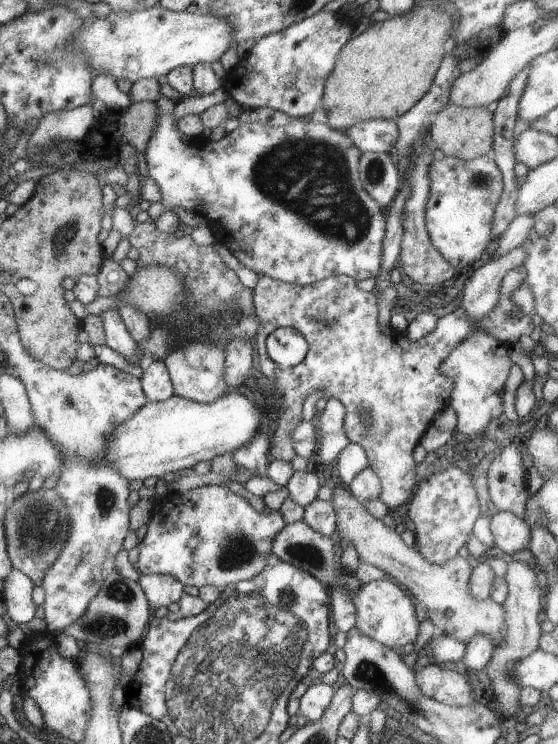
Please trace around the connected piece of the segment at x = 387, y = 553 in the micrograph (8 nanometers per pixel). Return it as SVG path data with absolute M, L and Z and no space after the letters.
M339 481L332 488L328 501L335 513L341 548L353 545L359 561L389 574L391 580L413 598L414 604L419 600L427 611L425 619L429 618L434 625L435 636L445 634L467 643L472 636L489 635L494 646L501 642L504 635L503 607L489 597L479 600L470 595L467 588L467 576L473 564L470 559L455 555L442 565L428 563L419 551L407 547L397 532L367 513L348 487Z

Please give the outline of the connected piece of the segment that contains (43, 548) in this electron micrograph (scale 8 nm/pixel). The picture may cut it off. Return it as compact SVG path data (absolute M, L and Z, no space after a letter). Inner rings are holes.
M53 488L25 492L14 498L5 509L2 525L10 565L27 576L35 587L39 587L68 538L68 510L63 499Z

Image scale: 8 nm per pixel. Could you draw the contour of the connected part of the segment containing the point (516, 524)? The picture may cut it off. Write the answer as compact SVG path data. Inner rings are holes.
M492 510L489 517L489 530L494 538L494 546L511 555L517 550L528 548L530 528L523 519L511 511Z

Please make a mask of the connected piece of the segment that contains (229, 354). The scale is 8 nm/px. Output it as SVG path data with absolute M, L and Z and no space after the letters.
M231 339L224 346L223 380L227 390L235 390L247 378L251 366L252 344L247 339Z

